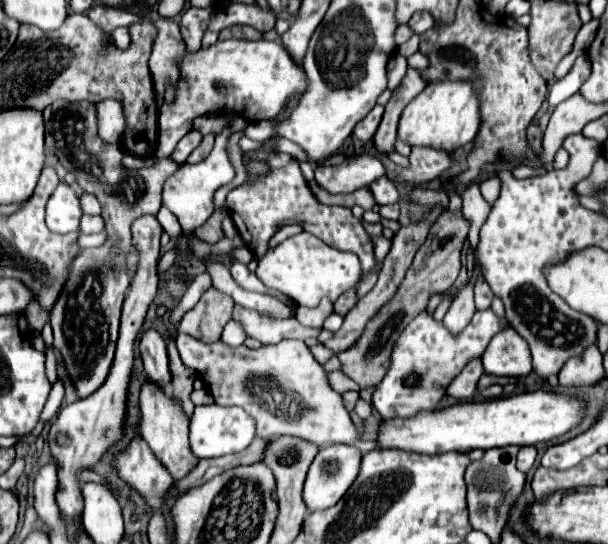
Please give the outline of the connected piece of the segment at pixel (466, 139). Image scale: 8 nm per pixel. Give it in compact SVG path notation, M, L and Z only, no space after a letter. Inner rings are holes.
M430 81L430 85L406 105L400 117L398 137L410 145L460 149L476 139L480 125L480 99L470 81Z

